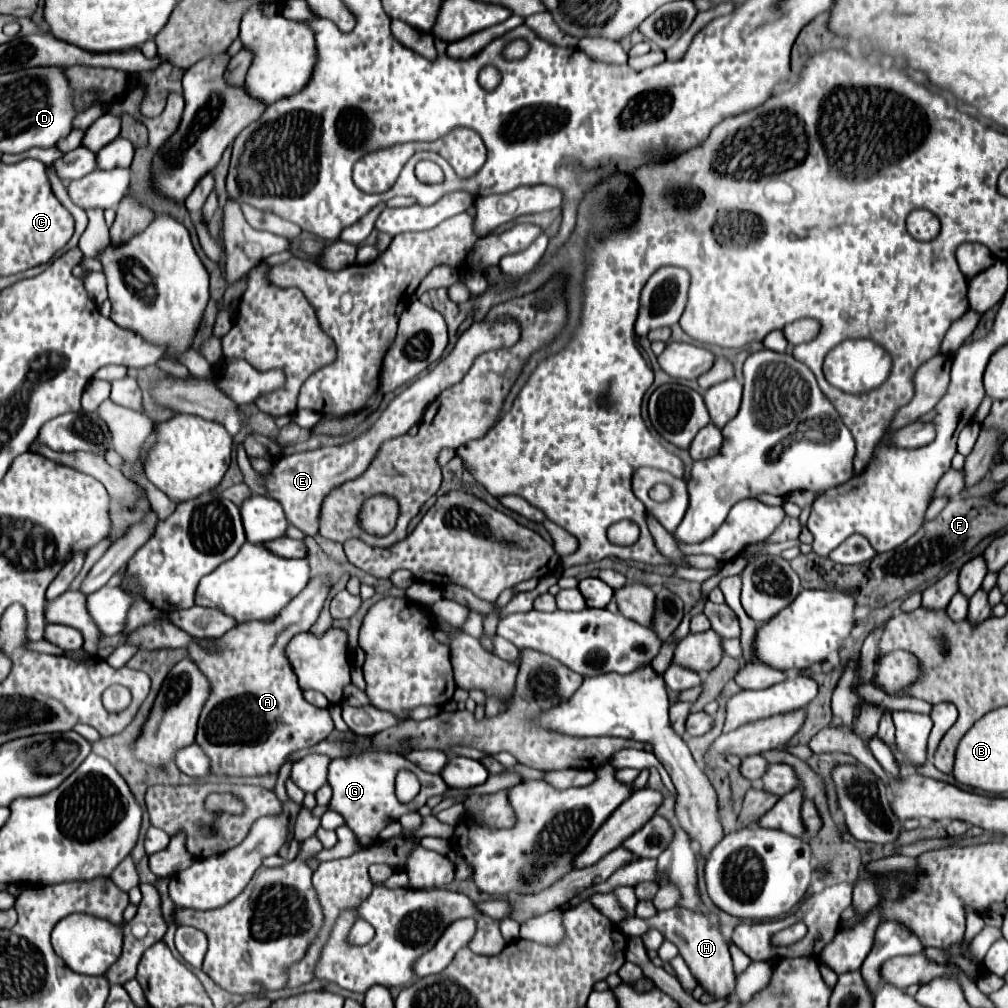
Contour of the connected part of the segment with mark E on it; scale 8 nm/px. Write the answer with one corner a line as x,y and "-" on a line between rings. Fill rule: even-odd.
501,319
497,321
497,325
487,325
487,323
473,323
455,343
455,347
451,349
451,353
447,357
443,357
439,361
439,365
429,371
427,375
419,377
417,381
413,381
405,391
401,391
389,405
387,409
381,413
381,417
361,435
357,435
355,439
343,443
343,445
333,445
333,447
321,447
315,451
303,451
303,453
291,453
291,455
283,455
281,459
275,461
273,465
273,473
265,477
267,487
269,487
269,495
273,499
277,499
283,509
285,515
289,519
291,525
299,527
303,533
307,535
317,535
319,533
319,521
321,521
321,507
323,507
323,499
339,485
343,485
349,479
359,477
361,473
367,471
367,467
373,461
373,455
377,455
379,447
389,441
395,439
397,435
405,435
413,425
419,425
419,421
423,419
423,413
427,409
427,405
447,387
459,383
465,373
471,369
475,357
479,357
481,353
489,351
489,349
499,349
499,347
511,347
515,345
519,339
519,325
511,319

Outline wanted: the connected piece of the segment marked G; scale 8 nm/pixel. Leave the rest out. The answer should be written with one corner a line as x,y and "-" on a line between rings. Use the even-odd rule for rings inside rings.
363,753
357,757
339,757
329,763
329,785
333,787
333,799
331,809
341,813
347,821
347,827
355,833
361,847
371,845
377,841
377,833
389,823
399,819
403,813
417,811
425,805
425,801
433,795
445,793
449,787
447,783
433,773
425,773
417,765
413,765
409,759
395,755
395,753
-
399,769
409,769
417,775
421,783
419,795
409,803
399,803
395,797
395,775

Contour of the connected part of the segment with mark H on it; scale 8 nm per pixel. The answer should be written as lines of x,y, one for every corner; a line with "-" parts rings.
673,907
667,911
657,911
657,915
651,919
633,917
633,919
621,921
621,931
627,937
633,937
633,935
641,937
647,929
659,929
665,935
665,939
677,945
679,955
685,959
691,973
705,987
707,993
719,999
719,997
729,997
735,991
735,975
733,975
733,963
731,963
731,953
729,953
729,939
721,933
721,925
715,925
707,913
691,911
685,907

